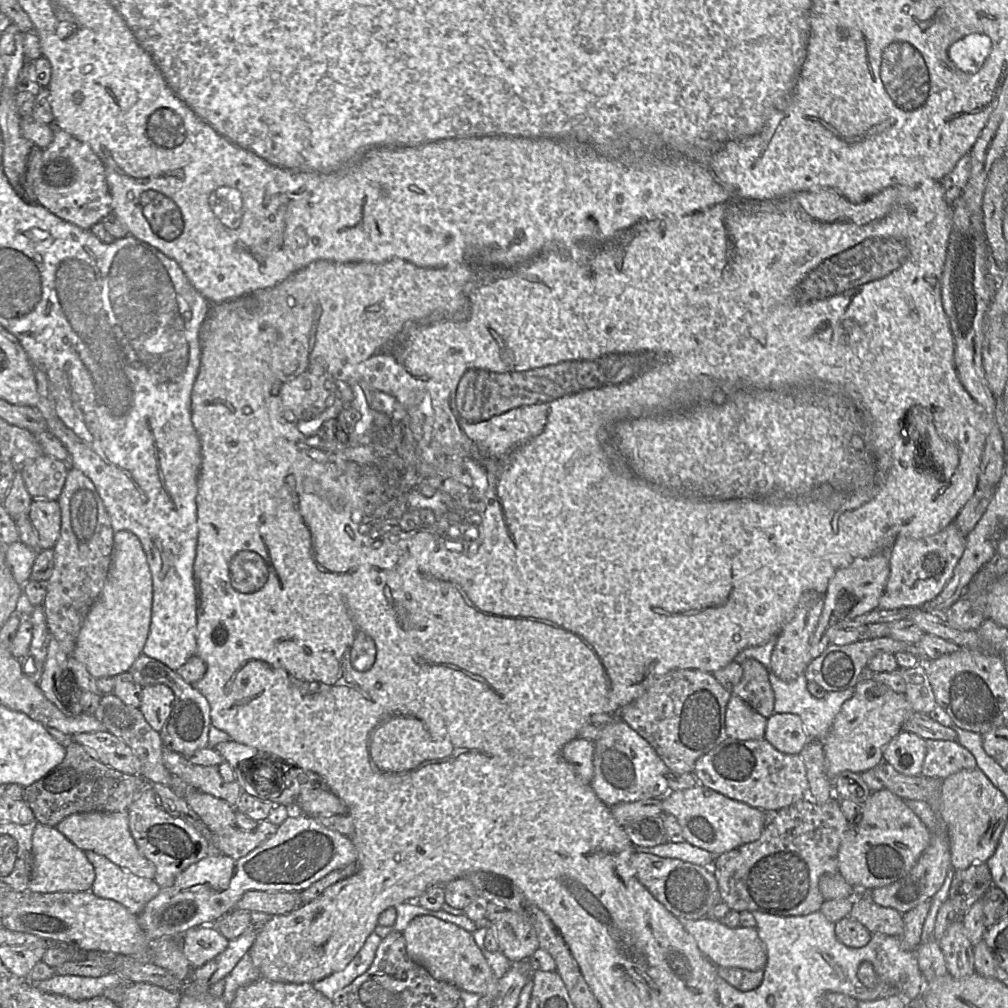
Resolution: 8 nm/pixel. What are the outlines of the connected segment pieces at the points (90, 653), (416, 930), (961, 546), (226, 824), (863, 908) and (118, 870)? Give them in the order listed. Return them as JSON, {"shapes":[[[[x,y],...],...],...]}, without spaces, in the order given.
{"shapes":[[[[114,532],[112,559],[104,586],[89,609],[72,657],[80,661],[96,679],[127,672],[141,655],[147,640],[153,602],[153,583],[147,556],[132,532]]],[[[430,915],[417,916],[402,932],[406,941],[407,955],[424,967],[436,980],[454,985],[461,991],[496,998],[498,980],[472,933],[449,922]]],[[[951,523],[935,535],[922,539],[899,537],[891,548],[890,574],[877,609],[919,608],[935,599],[951,579],[966,546],[966,535]]],[[[197,789],[189,790],[185,800],[212,834],[230,831],[235,827],[235,809],[224,800]]],[[[869,897],[856,898],[849,917],[863,924],[872,934],[900,937],[904,930],[903,914],[877,905]]],[[[93,851],[85,853],[95,869],[95,879],[90,891],[96,896],[117,901],[131,913],[138,915],[159,893],[161,887],[154,879],[136,876]]]]}

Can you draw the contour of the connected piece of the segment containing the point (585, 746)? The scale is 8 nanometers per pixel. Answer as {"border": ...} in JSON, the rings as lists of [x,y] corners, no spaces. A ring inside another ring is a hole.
{"border":[[[577,737],[562,748],[563,758],[573,766],[578,778],[585,784],[591,784],[594,776],[594,741]]]}

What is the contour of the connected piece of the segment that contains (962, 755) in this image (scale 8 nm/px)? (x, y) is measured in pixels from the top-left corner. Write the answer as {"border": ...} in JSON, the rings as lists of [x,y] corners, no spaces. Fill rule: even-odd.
{"border":[[[926,739],[926,755],[921,775],[930,778],[946,779],[965,769],[977,767],[973,754],[958,741]]]}

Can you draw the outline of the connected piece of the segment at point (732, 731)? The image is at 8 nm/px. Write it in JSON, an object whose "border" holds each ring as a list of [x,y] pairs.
{"border":[[[732,694],[725,712],[728,738],[748,741],[764,738],[767,718],[753,710],[740,697]]]}

